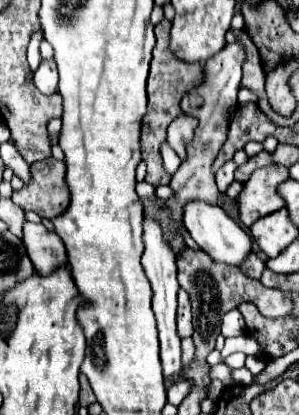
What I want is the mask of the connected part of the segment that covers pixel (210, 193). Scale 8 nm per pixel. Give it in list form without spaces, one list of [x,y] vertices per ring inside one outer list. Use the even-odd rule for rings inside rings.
[[[231,43],[231,45],[225,45],[217,55],[213,55],[213,59],[209,59],[209,63],[203,65],[201,85],[193,87],[181,99],[181,109],[187,115],[199,117],[199,127],[187,147],[187,159],[173,173],[173,179],[169,183],[169,187],[173,189],[173,197],[165,199],[165,201],[163,199],[141,199],[145,205],[145,219],[161,219],[165,223],[165,237],[169,239],[169,245],[173,247],[175,255],[179,255],[187,247],[183,241],[181,229],[179,229],[183,225],[183,205],[193,199],[213,203],[213,205],[219,203],[219,189],[215,185],[215,173],[213,173],[211,165],[217,159],[217,153],[227,139],[229,121],[231,121],[233,109],[237,105],[237,91],[239,91],[239,83],[241,83],[243,61],[245,61],[245,51],[241,49],[239,43]],[[203,97],[205,97],[205,105],[203,105]]]

